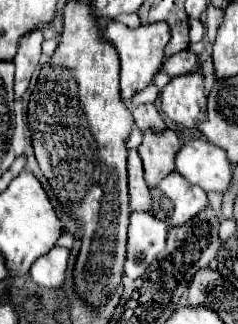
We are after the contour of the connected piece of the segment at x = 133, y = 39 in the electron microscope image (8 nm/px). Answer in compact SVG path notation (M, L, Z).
M113 20L107 24L103 38L115 46L121 62L121 98L127 102L135 92L143 90L145 86L151 84L153 76L159 72L161 62L163 62L163 48L167 46L171 38L171 30L165 22L159 24L149 24L149 26L139 26L139 28L127 28L125 24Z

